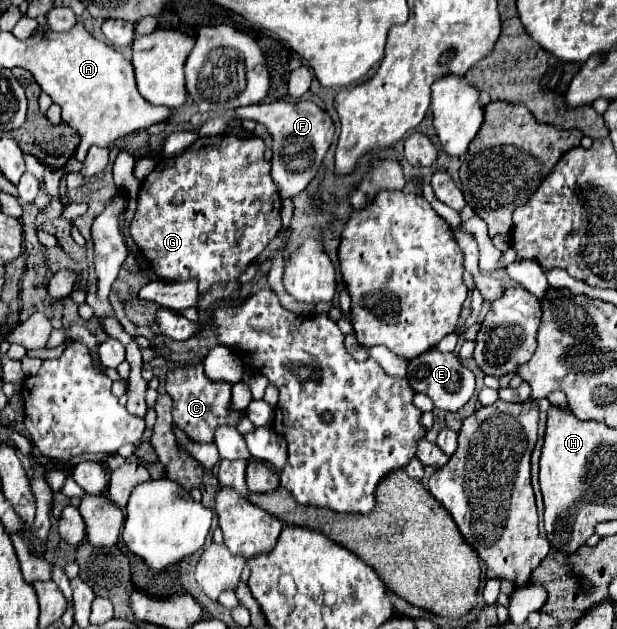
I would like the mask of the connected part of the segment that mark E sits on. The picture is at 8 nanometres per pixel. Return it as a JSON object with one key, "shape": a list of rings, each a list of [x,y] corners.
{"shape":[[[430,350],[430,352],[414,358],[408,364],[406,380],[410,382],[410,386],[416,392],[422,392],[422,394],[430,396],[436,408],[446,410],[446,412],[462,410],[474,394],[474,374],[468,368],[464,368],[464,364],[460,362],[460,358],[454,352],[444,354],[440,350]]]}

